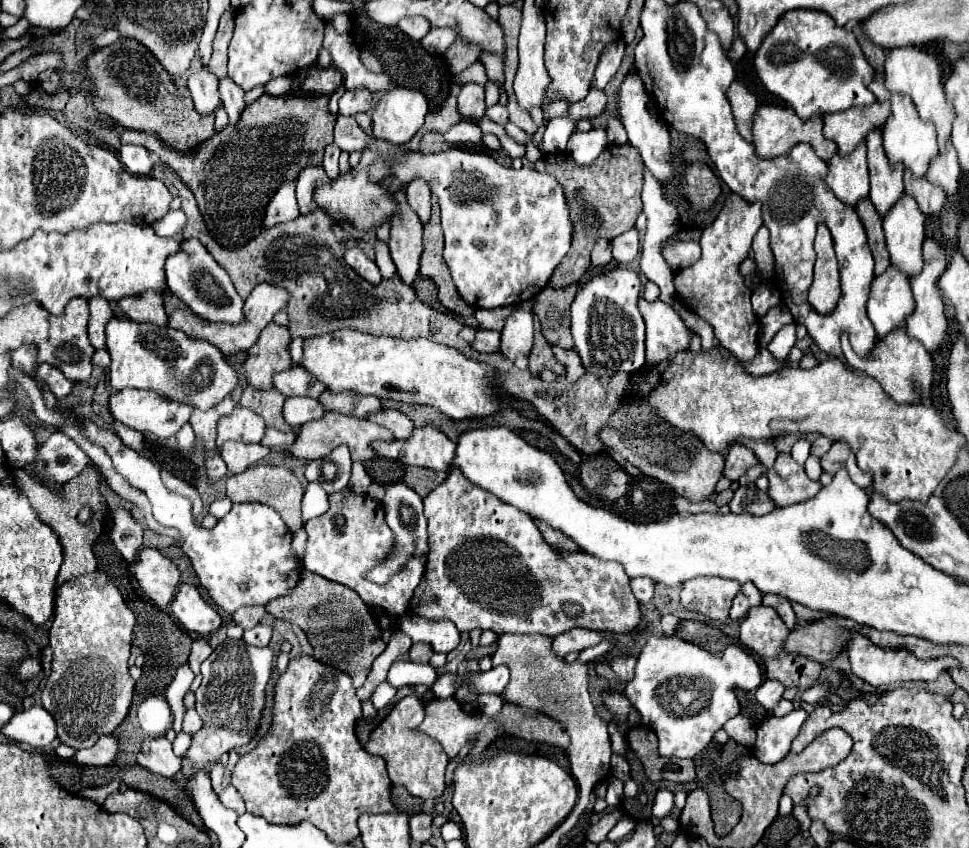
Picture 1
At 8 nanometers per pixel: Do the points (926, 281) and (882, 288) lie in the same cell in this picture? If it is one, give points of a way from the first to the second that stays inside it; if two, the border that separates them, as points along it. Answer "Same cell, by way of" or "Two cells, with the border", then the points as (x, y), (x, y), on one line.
Two cells, with the border (905, 328), (905, 326), (907, 326), (907, 320), (911, 318), (912, 313), (915, 309), (915, 301), (913, 298), (913, 293), (911, 290), (909, 280)

